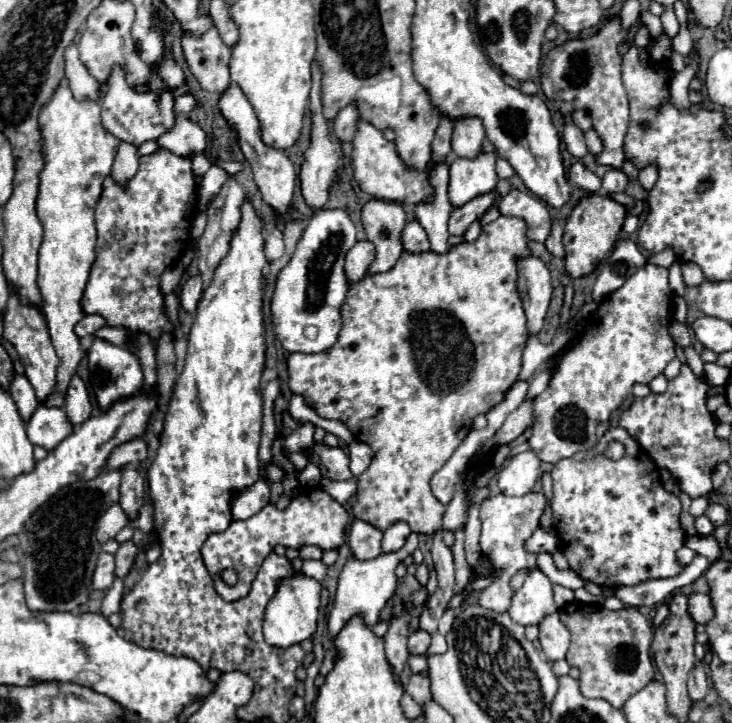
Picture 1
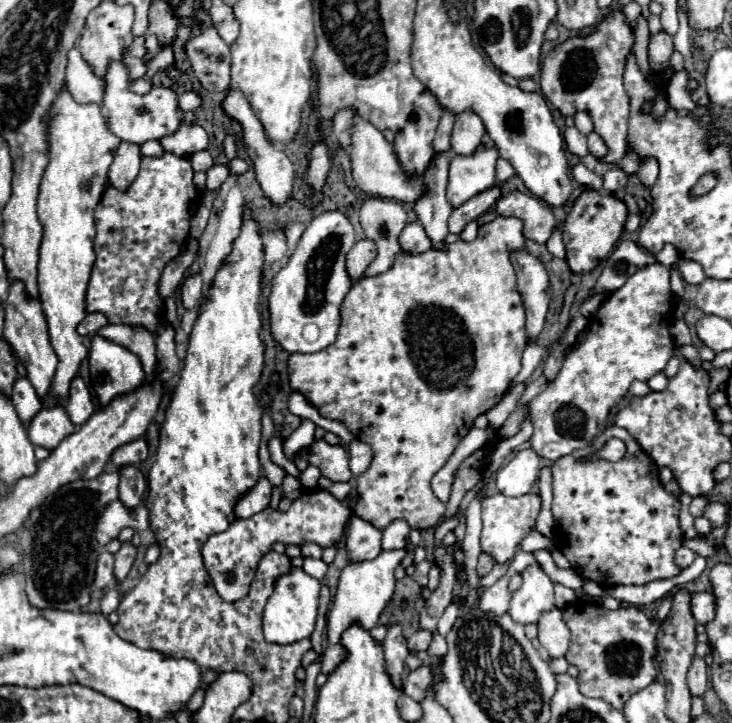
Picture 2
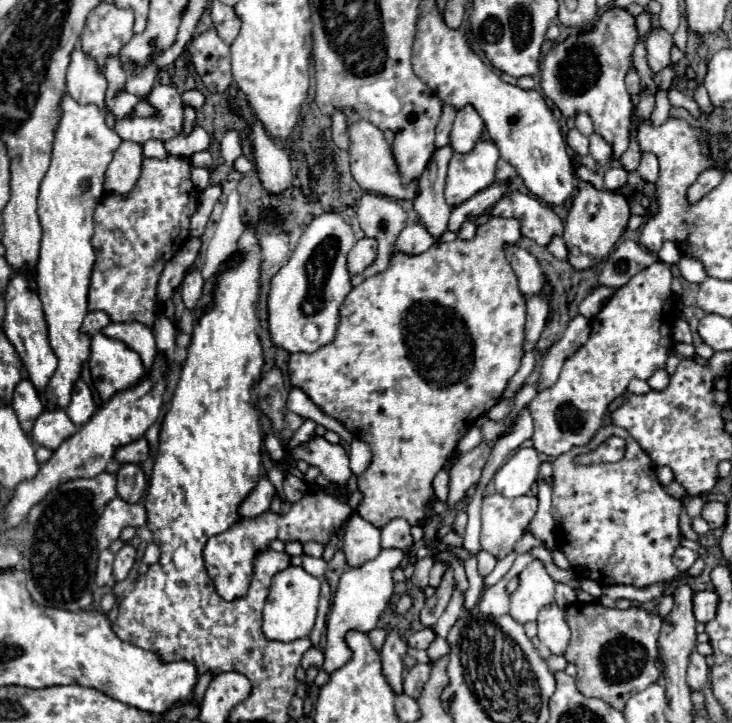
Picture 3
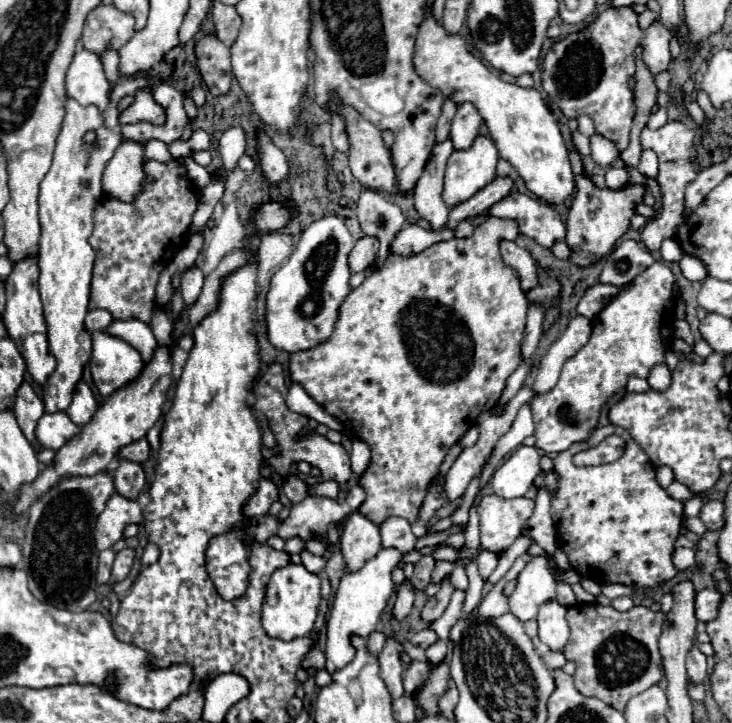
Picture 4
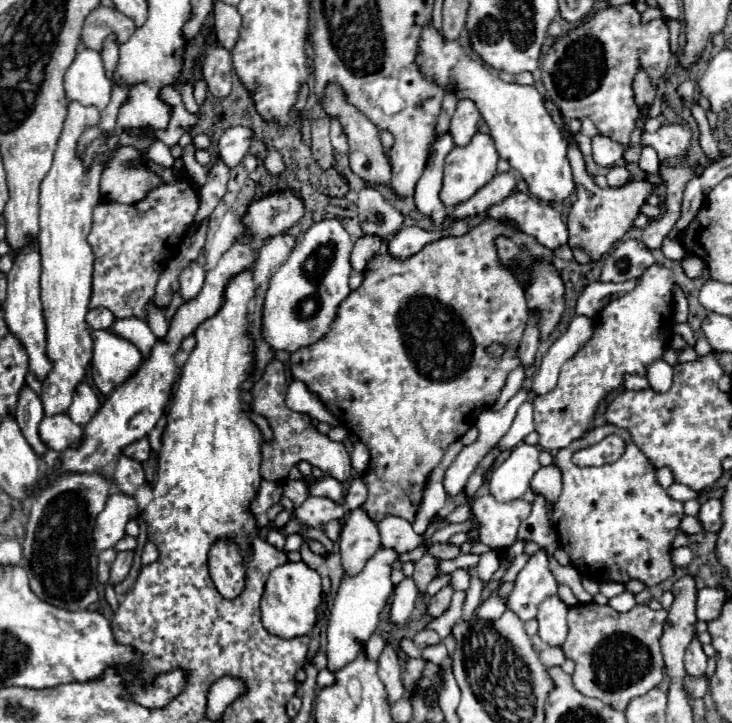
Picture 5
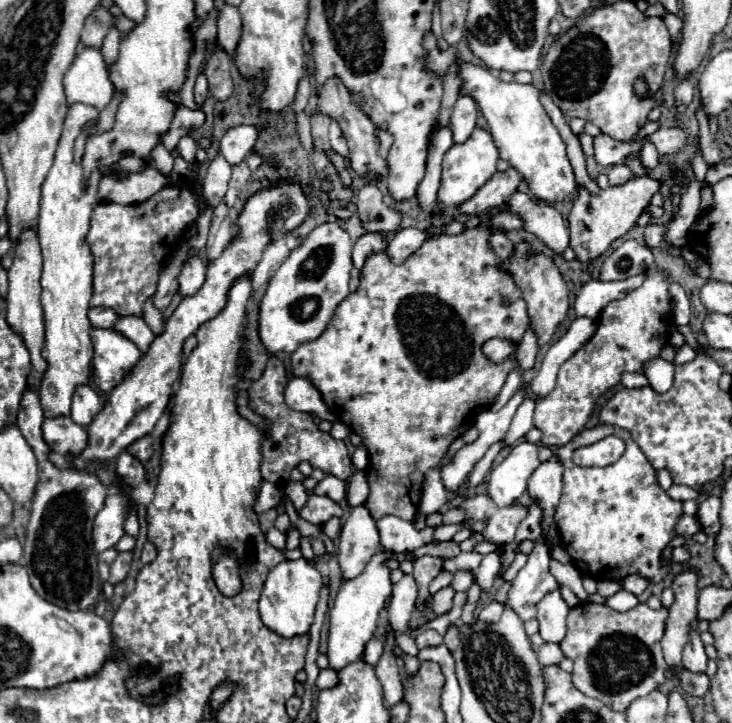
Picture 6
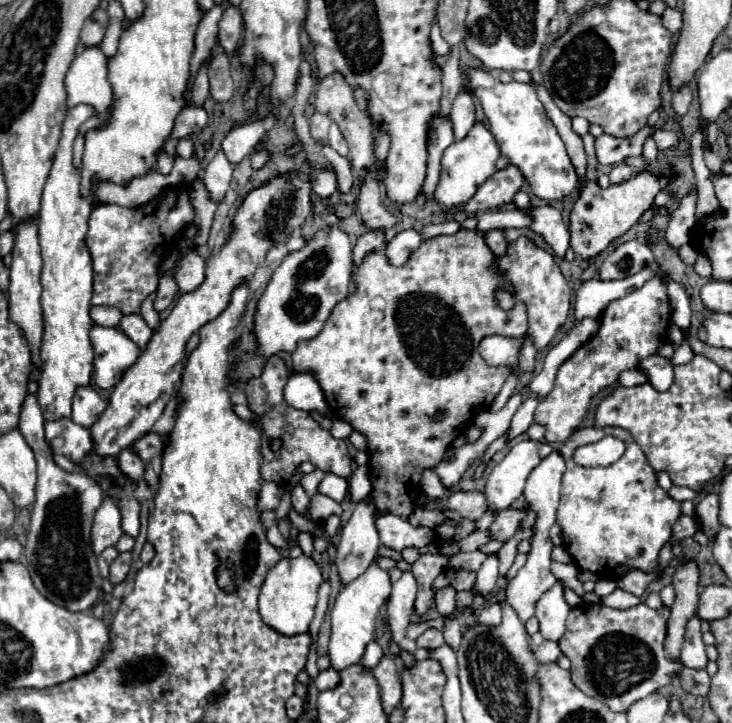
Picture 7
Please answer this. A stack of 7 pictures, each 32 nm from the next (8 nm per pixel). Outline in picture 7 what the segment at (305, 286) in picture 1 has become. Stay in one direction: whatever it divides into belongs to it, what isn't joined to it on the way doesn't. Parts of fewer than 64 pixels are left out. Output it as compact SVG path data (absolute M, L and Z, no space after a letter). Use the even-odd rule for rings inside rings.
M338 228L316 232L302 250L288 254L256 304L252 330L256 336L256 354L268 360L278 352L294 352L298 340L314 338L322 330L332 308L348 296L352 268L352 244L346 232Z

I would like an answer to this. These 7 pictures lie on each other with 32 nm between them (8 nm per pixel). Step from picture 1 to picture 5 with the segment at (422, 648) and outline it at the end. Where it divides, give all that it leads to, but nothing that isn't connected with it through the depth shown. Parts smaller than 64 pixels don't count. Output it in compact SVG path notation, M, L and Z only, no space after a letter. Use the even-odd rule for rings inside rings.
M422 630L414 636L414 644L418 648L426 648L426 646L434 646L434 644L440 644L442 638L434 632L434 630Z

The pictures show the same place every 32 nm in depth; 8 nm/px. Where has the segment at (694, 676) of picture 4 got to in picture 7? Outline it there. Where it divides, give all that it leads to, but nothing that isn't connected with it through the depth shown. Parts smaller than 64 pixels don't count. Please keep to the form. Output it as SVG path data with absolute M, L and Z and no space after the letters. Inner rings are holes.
M692 616L692 620L688 620L686 624L686 636L684 636L684 644L680 650L680 660L684 662L684 666L690 668L706 668L706 652L704 652L704 642L702 642L702 630L700 630L700 616Z

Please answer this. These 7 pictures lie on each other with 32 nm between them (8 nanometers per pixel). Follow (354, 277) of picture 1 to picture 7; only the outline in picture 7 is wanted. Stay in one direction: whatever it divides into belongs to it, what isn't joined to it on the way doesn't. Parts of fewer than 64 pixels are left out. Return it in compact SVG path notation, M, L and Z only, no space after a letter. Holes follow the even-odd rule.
M370 230L370 232L366 232L364 236L358 238L358 242L356 242L356 246L354 246L354 264L358 266L368 252L382 250L384 246L386 246L384 230Z

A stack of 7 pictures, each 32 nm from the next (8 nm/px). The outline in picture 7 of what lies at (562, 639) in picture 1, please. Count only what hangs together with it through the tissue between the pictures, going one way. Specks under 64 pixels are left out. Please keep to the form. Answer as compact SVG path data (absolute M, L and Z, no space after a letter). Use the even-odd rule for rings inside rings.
M556 580L556 584L544 592L544 596L536 602L536 618L540 622L540 634L546 640L560 640L564 634L564 622L570 612L570 604L564 598L564 582Z

